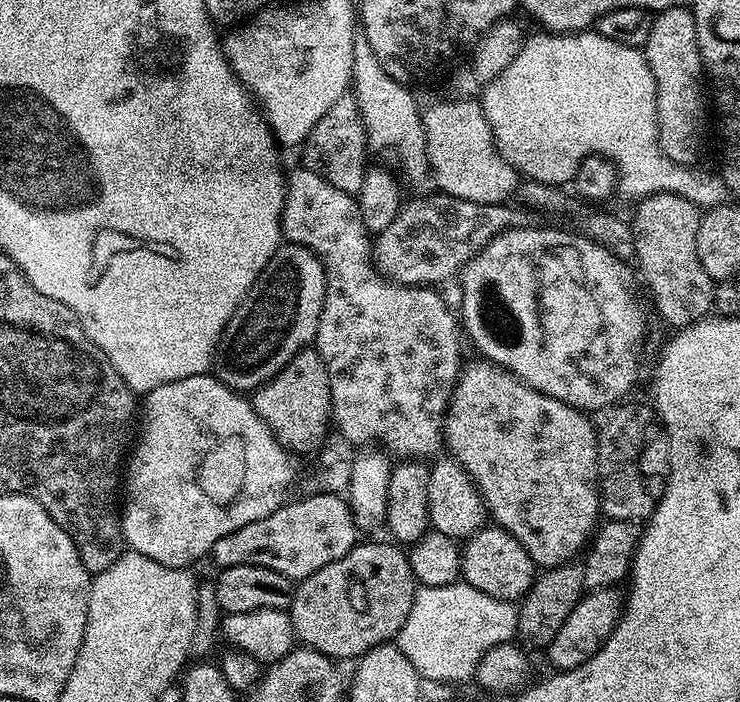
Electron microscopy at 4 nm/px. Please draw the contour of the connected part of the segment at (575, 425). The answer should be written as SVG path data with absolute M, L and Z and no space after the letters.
M475 358L463 365L460 377L456 383L456 389L452 392L452 401L448 404L448 415L444 417L444 444L449 448L451 459L458 461L470 474L470 478L476 483L476 489L480 491L480 497L484 500L484 506L489 517L492 516L499 527L504 528L530 554L530 558L541 569L553 568L559 564L567 564L575 561L585 551L590 537L598 528L601 519L600 511L600 475L596 469L596 437L598 435L597 425L591 424L589 417L579 408L571 408L566 402L558 398L550 398L538 390L534 390L526 382L522 382L510 370L495 364L493 360Z

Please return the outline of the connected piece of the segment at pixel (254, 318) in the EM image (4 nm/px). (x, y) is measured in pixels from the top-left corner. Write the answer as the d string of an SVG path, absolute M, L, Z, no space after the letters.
M281 243L260 277L242 298L238 310L234 310L230 322L226 322L224 333L216 341L216 352L212 355L211 375L241 394L251 394L261 388L267 380L274 378L274 374L287 366L294 354L315 341L325 298L326 274L320 259L306 246Z

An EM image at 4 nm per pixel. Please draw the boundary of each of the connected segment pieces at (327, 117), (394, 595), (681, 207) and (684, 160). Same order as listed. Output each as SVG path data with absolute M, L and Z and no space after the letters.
M345 94L322 114L322 122L310 130L307 140L302 145L304 151L303 167L314 170L330 186L338 186L338 190L358 194L362 190L364 174L370 167L370 149L368 147L368 135L366 126L362 122L360 107L356 101L355 95Z
M357 543L338 562L314 570L314 574L295 585L290 615L292 631L301 645L343 662L399 637L410 615L410 606L414 606L418 585L410 570L407 551L387 543Z
M656 192L652 196L643 197L639 201L640 204L636 208L636 213L630 216L630 223L632 225L632 241L634 242L634 250L636 255L634 257L635 263L640 263L640 268L638 267L639 275L648 283L648 292L652 295L651 307L654 309L656 307L656 312L665 320L666 323L672 327L672 330L679 330L682 328L689 328L694 322L703 320L705 316L709 315L713 311L712 299L714 298L714 290L716 289L716 284L710 278L710 274L706 274L706 270L702 270L702 262L698 258L698 226L700 225L700 217L702 215L701 209L694 207L689 200L682 198L678 194L673 192Z
M691 7L667 8L655 13L650 26L650 38L646 38L642 49L650 74L656 83L656 109L658 110L658 138L666 158L685 166L695 165L696 155L700 152L700 139L704 136L704 92L700 80L705 79L704 59L700 57L698 30Z

